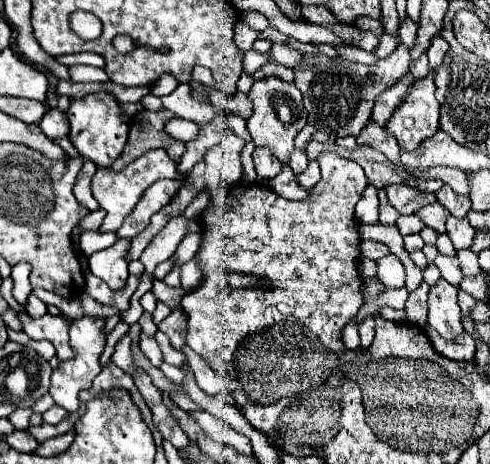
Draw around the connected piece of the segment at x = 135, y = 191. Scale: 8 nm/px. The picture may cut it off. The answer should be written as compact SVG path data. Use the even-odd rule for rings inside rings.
M152 149L144 153L142 157L126 165L122 171L112 171L110 167L98 169L96 175L92 177L92 193L100 203L100 207L106 211L106 219L100 231L118 231L120 225L124 223L124 217L130 215L142 193L158 179L184 179L184 175L176 169L176 163L172 163L172 159L164 149Z

